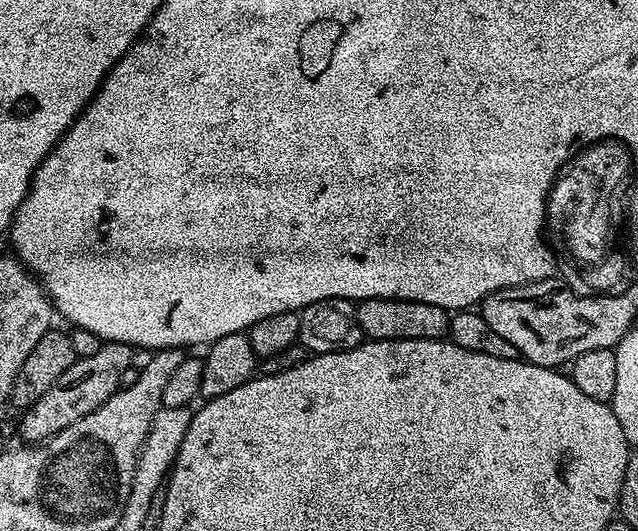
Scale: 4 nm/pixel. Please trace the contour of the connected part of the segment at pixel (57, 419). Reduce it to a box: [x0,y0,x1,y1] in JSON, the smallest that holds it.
[19,341,133,443]

